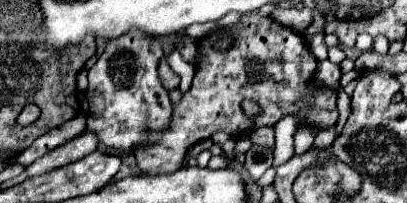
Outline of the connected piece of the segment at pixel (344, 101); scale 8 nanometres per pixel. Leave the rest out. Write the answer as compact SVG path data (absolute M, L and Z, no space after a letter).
M338 89L338 111L340 111L340 117L338 117L338 135L340 135L344 123L348 121L348 115L350 115L350 97L342 89Z

